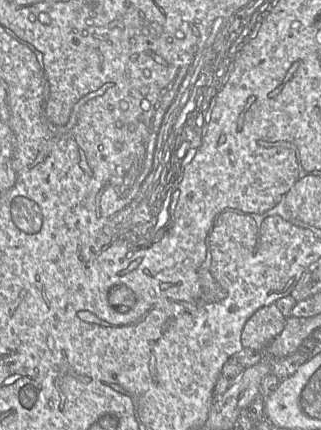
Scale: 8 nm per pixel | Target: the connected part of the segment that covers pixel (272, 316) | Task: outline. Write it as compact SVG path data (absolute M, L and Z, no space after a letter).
M275 303L259 308L242 329L243 348L263 350L282 332L285 322Z

